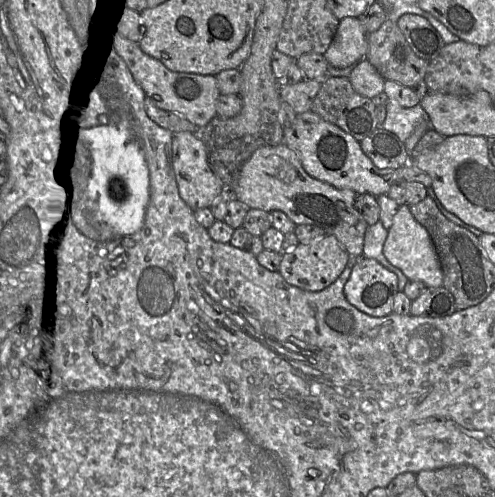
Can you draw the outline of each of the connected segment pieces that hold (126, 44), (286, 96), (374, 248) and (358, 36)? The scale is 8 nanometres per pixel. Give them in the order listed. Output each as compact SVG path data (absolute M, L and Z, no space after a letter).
M110 28L109 40L147 99L153 101L158 108L185 117L199 129L217 116L216 102L220 91L214 75L173 72L159 60L144 53L139 43L123 37L114 28Z
M308 78L295 84L280 82L281 101L288 103L296 114L311 111L321 84L321 81Z
M380 220L372 225L369 225L365 232L362 257L375 259L385 268L396 274L398 277L398 289L403 291L409 279L399 268L392 265L384 256L383 246L387 235L388 229L383 226Z
M345 17L339 20L334 38L323 56L328 65L345 68L365 58L368 49L368 34L359 18Z

